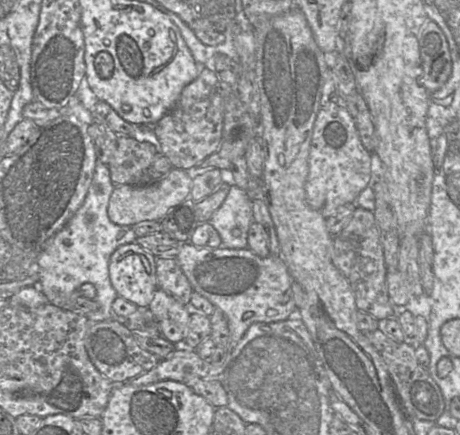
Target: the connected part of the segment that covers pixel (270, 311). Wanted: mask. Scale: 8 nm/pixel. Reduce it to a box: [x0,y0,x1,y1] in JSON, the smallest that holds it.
[176,243,296,353]

